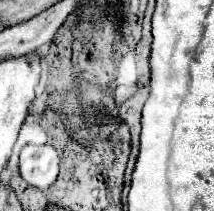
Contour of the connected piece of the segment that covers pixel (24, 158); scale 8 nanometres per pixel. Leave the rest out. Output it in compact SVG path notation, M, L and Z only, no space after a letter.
M23 146L19 154L21 178L39 190L49 188L59 174L59 154L53 146Z

